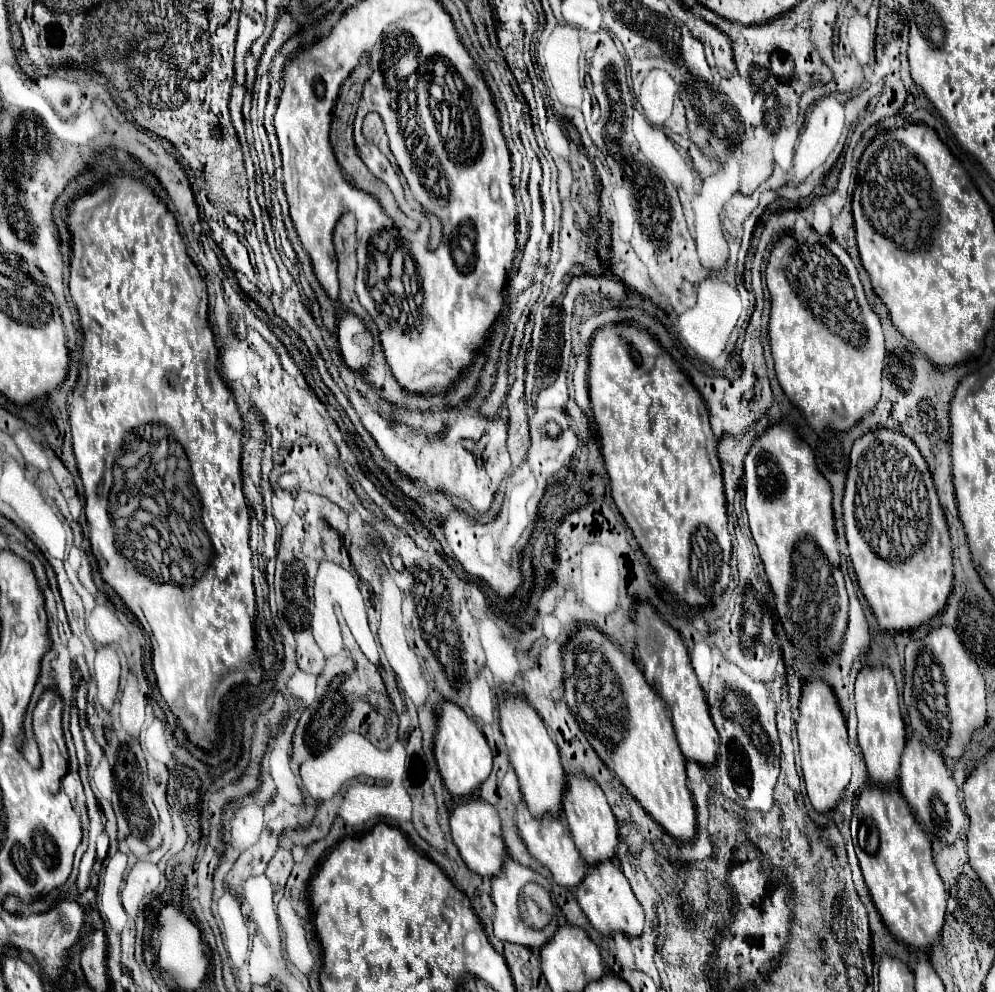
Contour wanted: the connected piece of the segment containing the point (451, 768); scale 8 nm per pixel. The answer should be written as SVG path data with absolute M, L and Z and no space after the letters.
M444 702L438 718L438 734L434 740L434 756L446 790L454 798L468 798L488 778L492 770L492 752L476 722L464 714L462 708Z

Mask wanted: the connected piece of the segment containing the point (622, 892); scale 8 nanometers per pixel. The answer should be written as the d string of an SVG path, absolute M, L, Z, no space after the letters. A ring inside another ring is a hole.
M602 862L598 866L588 868L586 878L576 888L576 898L578 898L578 904L580 904L582 912L590 920L590 924L602 936L614 936L616 932L620 932L626 938L636 938L636 936L642 934L644 910L642 910L640 902L636 900L636 896L632 894L626 876L612 862Z

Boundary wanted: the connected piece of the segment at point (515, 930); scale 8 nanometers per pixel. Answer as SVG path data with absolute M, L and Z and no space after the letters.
M508 858L504 862L504 868L500 872L500 876L496 876L492 880L492 902L496 906L496 912L494 912L494 936L498 936L500 940L504 942L514 942L514 944L520 944L520 946L526 946L530 950L540 950L546 942L552 940L554 932L558 926L548 926L544 930L534 930L534 928L528 928L524 926L524 922L520 920L518 916L518 894L522 890L524 884L528 882L538 882L538 884L548 884L548 880L544 876L540 876L538 872L526 868L526 866L520 866L518 862L514 862L512 858Z

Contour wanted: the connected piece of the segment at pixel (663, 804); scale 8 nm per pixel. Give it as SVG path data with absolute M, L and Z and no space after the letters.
M582 626L574 638L570 638L564 646L564 670L566 670L566 700L570 712L574 714L578 726L584 736L600 756L600 760L608 766L610 772L616 774L618 780L632 792L632 796L640 802L640 806L674 838L680 842L690 842L696 836L696 808L692 800L692 792L686 784L686 758L682 756L668 704L646 684L640 668L618 650L608 636L604 636L596 628Z

